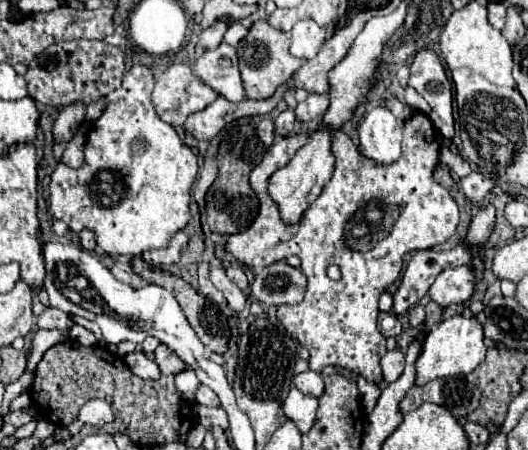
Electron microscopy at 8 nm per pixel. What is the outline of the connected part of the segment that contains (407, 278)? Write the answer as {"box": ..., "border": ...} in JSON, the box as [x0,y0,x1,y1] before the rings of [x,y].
{"box":[393,245,471,315],"border":[[[457,245],[455,249],[449,251],[433,251],[433,249],[417,251],[409,261],[397,291],[393,293],[393,313],[395,315],[407,313],[413,305],[417,305],[423,299],[433,279],[443,269],[459,267],[465,263],[471,263],[471,253],[463,245]]]}

